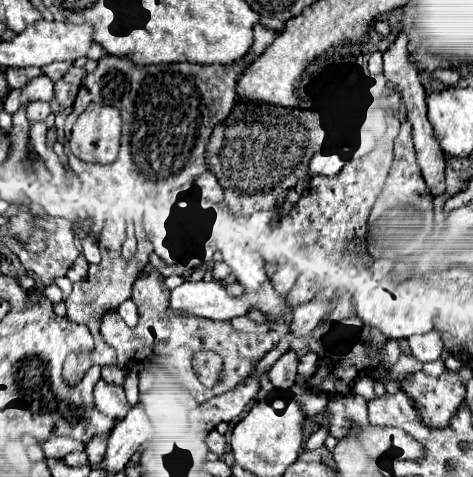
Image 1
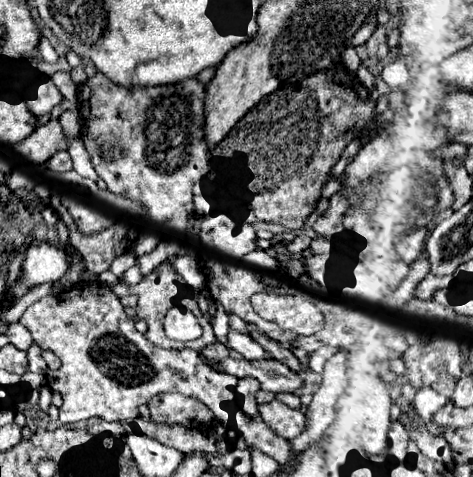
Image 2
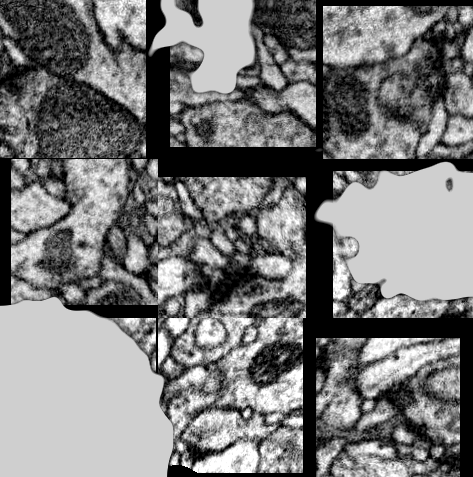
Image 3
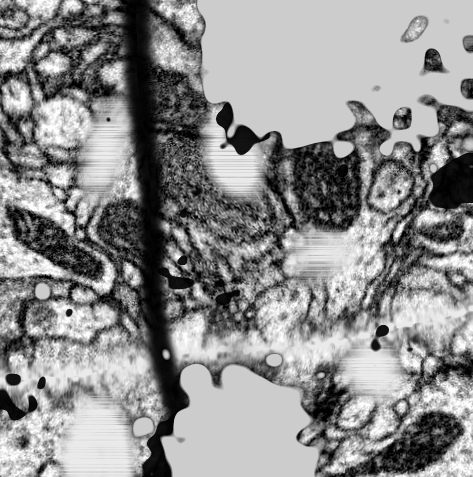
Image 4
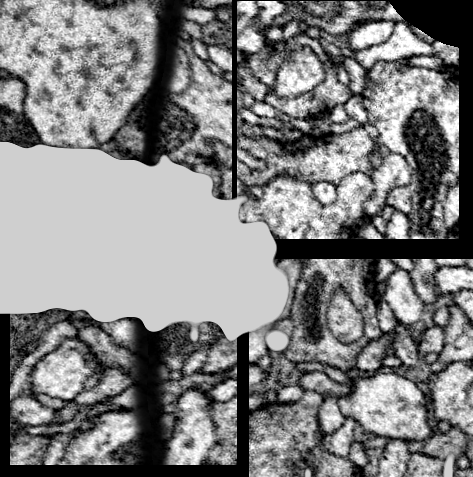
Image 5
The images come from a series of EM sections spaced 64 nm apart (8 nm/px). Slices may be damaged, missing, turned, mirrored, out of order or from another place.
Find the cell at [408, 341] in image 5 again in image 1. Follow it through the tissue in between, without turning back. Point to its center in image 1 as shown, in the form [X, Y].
[214, 442]

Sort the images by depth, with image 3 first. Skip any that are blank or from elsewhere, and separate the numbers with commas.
3, 2, 4, 5, 1

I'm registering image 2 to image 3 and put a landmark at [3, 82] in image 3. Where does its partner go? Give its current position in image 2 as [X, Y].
[355, 84]

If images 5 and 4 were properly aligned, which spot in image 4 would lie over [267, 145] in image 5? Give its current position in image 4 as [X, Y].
[349, 314]

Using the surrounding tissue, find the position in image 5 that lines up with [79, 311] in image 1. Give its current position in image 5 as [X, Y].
[357, 144]

